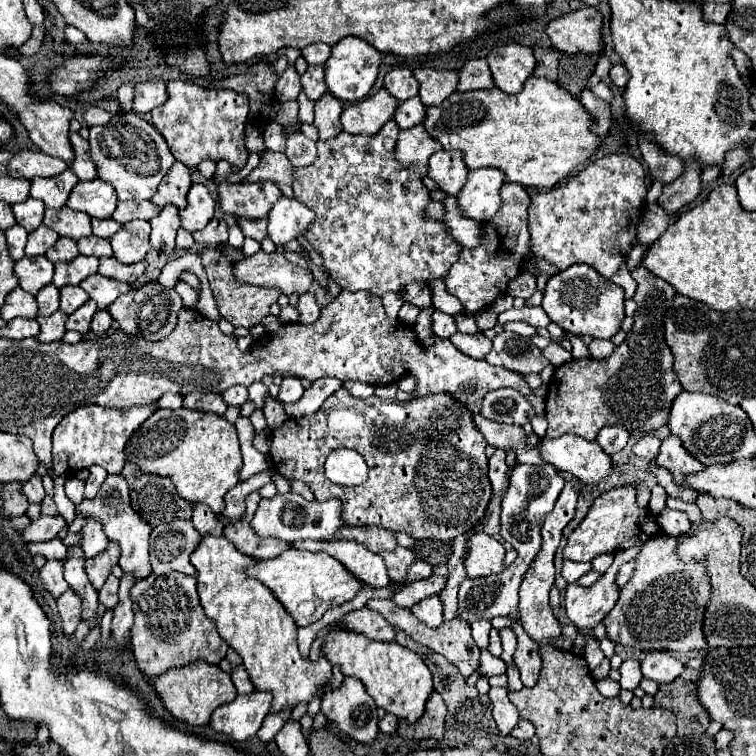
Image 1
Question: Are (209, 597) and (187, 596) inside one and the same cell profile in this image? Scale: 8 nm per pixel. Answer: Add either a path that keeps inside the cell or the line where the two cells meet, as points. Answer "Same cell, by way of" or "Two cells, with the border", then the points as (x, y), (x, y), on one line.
Two cells, with the border (196, 576), (200, 603), (206, 615), (216, 621), (218, 633), (228, 643), (229, 647)

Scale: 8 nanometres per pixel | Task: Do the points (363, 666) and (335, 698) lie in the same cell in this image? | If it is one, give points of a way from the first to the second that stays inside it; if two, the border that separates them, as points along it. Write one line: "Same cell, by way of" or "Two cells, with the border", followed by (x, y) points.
Two cells, with the border (345, 676), (360, 679), (368, 695), (373, 697), (373, 700), (376, 702), (377, 708)

